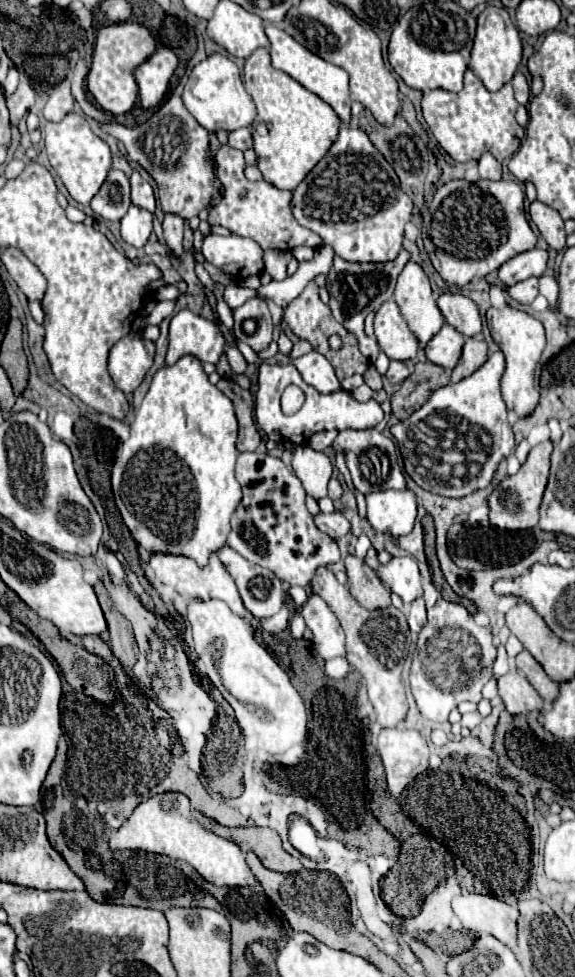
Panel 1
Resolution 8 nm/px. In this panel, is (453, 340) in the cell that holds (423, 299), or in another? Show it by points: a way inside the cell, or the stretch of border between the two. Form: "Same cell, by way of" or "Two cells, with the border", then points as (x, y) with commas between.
Two cells, with the border (422, 348), (439, 333), (446, 322)

